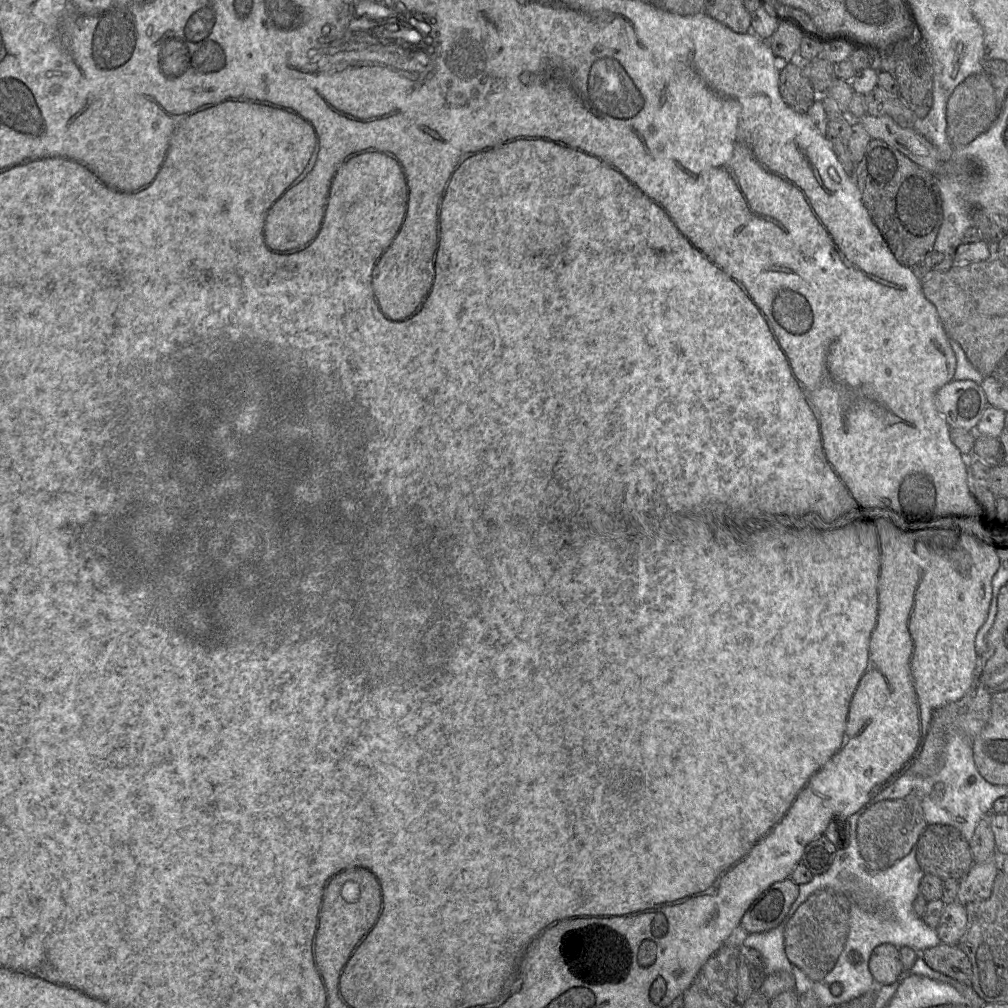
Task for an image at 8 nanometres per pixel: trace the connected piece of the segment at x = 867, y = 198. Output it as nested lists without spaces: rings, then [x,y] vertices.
[[[871,139],[853,178],[861,191],[862,203],[897,261],[914,267],[934,251],[943,222],[943,208],[936,175],[882,140]]]

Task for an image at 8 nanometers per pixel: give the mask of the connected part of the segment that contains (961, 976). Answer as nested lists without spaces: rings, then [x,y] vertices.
[[[941,942],[922,951],[920,956],[931,969],[961,983],[970,984],[972,965],[967,955],[957,945]]]

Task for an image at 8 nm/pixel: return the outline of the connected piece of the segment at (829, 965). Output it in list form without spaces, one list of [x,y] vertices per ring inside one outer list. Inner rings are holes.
[[[832,888],[813,892],[796,910],[784,931],[784,948],[789,961],[810,980],[817,982],[834,968],[849,932],[849,896]]]

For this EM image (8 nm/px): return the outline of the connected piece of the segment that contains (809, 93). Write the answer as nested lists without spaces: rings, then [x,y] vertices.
[[[799,60],[781,63],[779,92],[785,104],[800,114],[806,114],[818,97]]]

